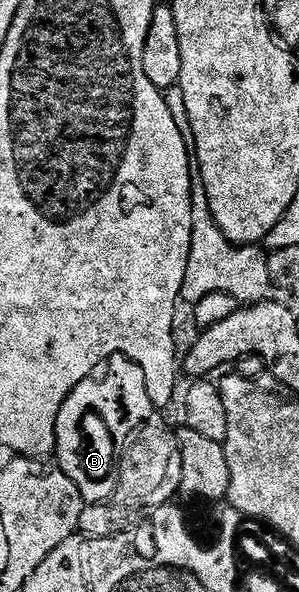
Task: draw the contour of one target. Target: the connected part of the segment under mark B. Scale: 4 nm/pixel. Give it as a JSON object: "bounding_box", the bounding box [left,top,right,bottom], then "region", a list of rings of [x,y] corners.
{"bounding_box":[56,353,154,507],"region":[[[120,353],[108,357],[62,403],[56,420],[56,451],[63,455],[59,462],[60,470],[75,483],[80,489],[80,494],[85,506],[96,507],[107,502],[115,494],[116,484],[120,482],[120,456],[118,451],[124,451],[125,445],[110,445],[108,433],[102,425],[102,421],[94,413],[108,413],[110,409],[116,411],[114,403],[122,403],[124,411],[136,413],[136,423],[147,426],[154,416],[154,410],[150,403],[150,395],[146,387],[146,375],[138,363],[134,363],[129,357],[123,357]]]}

